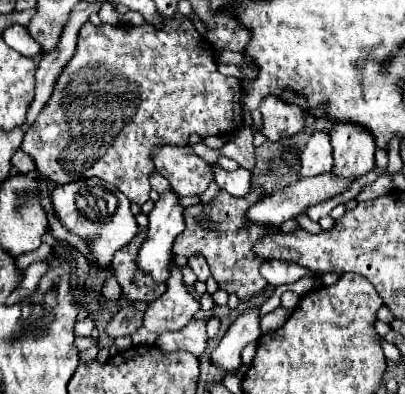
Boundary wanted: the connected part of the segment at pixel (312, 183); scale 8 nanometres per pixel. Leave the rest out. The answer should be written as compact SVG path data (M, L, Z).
M320 174L320 178L304 178L284 190L272 192L262 202L256 202L256 206L248 210L248 218L252 218L252 222L282 226L282 222L302 214L306 208L328 200L328 194L336 194L336 190L344 192L346 186L340 186L340 182L328 178L328 174Z

